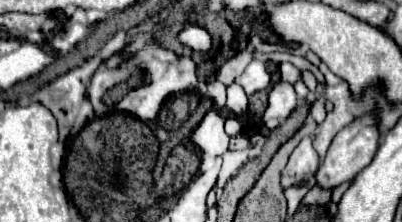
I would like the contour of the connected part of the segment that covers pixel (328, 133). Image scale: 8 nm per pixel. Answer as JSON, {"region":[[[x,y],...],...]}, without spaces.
{"region":[[[345,81],[335,85],[335,87],[323,85],[323,95],[333,103],[333,109],[327,113],[325,121],[317,127],[317,133],[313,135],[313,147],[319,153],[319,159],[325,157],[329,143],[341,131],[341,127],[349,125],[357,115],[369,111],[367,107],[359,109],[357,97],[353,97],[353,93]]]}

